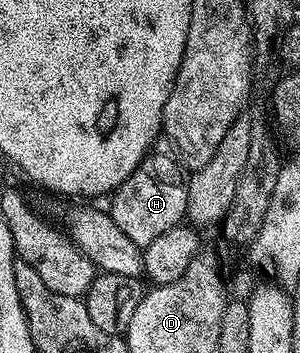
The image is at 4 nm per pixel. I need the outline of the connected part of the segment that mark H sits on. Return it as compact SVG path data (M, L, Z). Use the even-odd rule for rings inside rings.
M148 153L138 168L110 195L109 213L113 224L139 247L153 244L157 236L169 232L187 217L187 187L180 163L167 154Z

